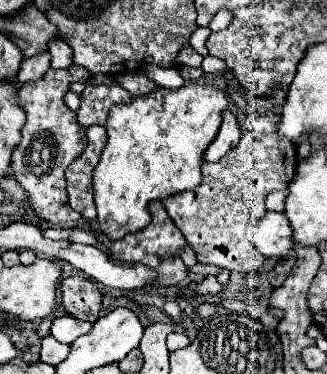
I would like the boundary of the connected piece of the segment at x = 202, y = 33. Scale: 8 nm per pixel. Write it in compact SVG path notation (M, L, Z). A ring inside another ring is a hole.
M197 28L197 30L191 34L191 38L189 38L189 42L191 42L193 50L195 50L197 54L201 54L201 56L207 56L205 42L207 42L209 34L211 34L211 30L209 30L209 28Z

